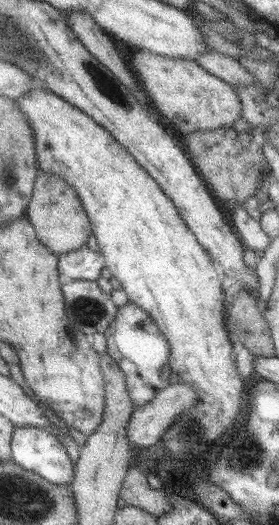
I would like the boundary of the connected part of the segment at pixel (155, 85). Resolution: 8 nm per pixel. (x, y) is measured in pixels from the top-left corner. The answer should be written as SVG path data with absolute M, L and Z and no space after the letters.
M135 49L134 55L130 57L129 68L138 78L150 103L153 103L157 112L181 135L230 128L241 118L242 104L236 89L206 71L194 60Z

